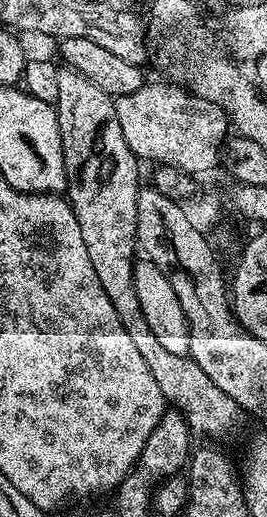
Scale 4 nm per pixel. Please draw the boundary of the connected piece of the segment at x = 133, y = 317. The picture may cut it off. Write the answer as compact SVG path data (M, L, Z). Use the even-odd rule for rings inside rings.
M69 67L59 68L58 84L60 93L56 108L66 168L64 193L74 209L76 223L80 223L80 235L84 235L84 247L88 247L88 259L92 259L96 279L100 279L104 295L112 299L112 307L116 307L116 315L120 315L120 323L124 323L124 331L128 331L132 344L139 349L144 363L148 363L152 379L156 379L167 402L186 417L191 434L220 437L230 433L238 425L240 410L237 403L224 395L224 391L220 391L220 387L216 387L216 383L212 383L212 379L200 371L190 356L181 357L172 355L172 351L164 351L160 339L152 335L148 319L144 319L140 295L136 295L134 282L134 253L138 240L136 195L140 188L140 161L134 156L132 147L128 147L124 131L120 131L115 98L100 91L92 79L84 79L80 71Z

